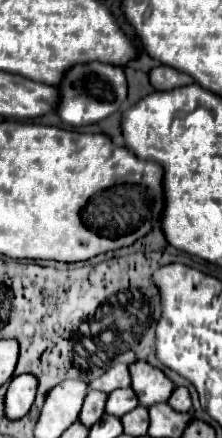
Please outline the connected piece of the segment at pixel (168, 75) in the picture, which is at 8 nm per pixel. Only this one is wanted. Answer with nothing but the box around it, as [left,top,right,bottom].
[150,66,194,90]

